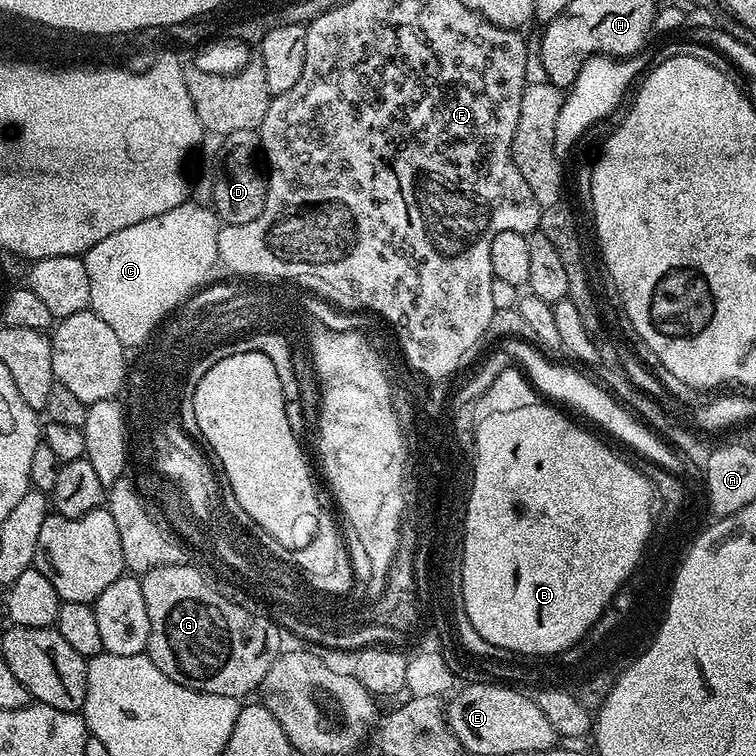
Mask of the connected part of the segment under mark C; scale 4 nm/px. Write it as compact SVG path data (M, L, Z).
M192 203L179 204L174 210L166 210L166 214L146 218L146 222L138 222L134 226L126 226L126 230L118 230L118 234L102 238L98 246L84 253L82 259L86 274L90 274L91 311L96 312L104 326L114 330L120 340L139 340L156 322L158 312L162 312L162 308L152 308L152 284L162 284L162 260L166 264L166 260L172 256L182 260L216 258L220 233L218 217L211 207L203 208L200 204Z

